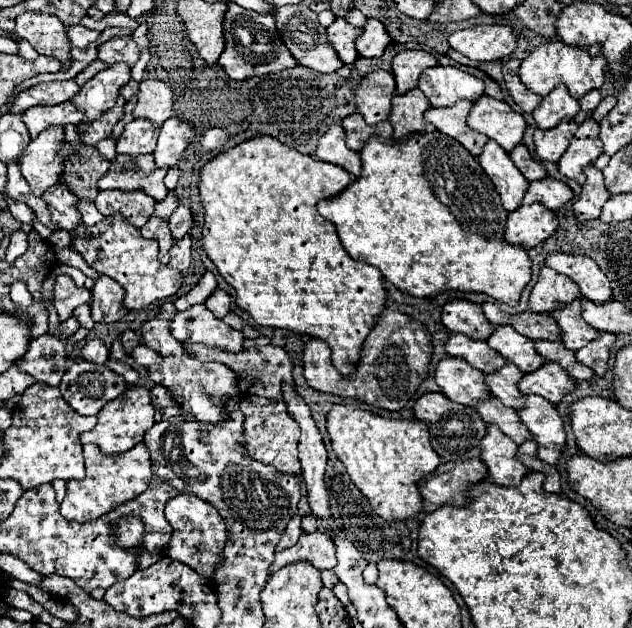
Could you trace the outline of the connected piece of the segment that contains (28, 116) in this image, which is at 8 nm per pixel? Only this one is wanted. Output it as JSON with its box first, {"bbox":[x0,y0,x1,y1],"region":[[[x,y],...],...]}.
{"bbox":[22,102,84,138],"region":[[[62,102],[56,106],[34,106],[24,112],[22,116],[30,138],[36,138],[46,126],[66,126],[78,124],[84,120],[84,112],[78,110],[72,102]]]}

